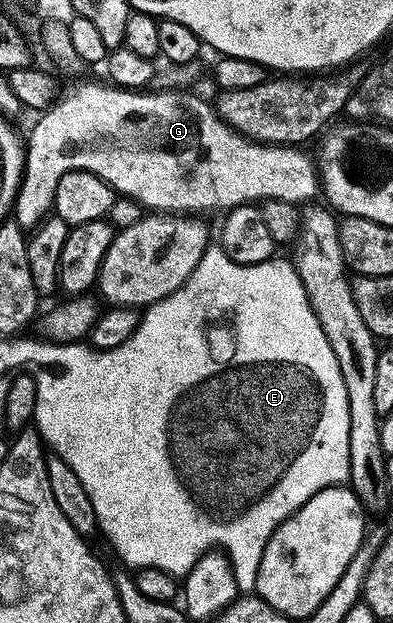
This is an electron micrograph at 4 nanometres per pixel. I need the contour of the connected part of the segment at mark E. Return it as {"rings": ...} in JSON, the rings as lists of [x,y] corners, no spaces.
{"rings":[[[211,247],[207,250],[207,254],[204,255],[195,274],[185,282],[181,289],[177,290],[171,297],[167,297],[150,307],[151,325],[143,323],[137,327],[137,331],[133,337],[123,346],[117,347],[116,350],[98,352],[83,343],[54,344],[44,339],[31,339],[29,344],[27,344],[27,353],[23,353],[23,361],[19,361],[19,366],[23,371],[30,370],[32,367],[35,368],[36,426],[34,425],[34,428],[37,430],[39,436],[43,438],[46,448],[52,454],[55,452],[75,472],[75,477],[79,480],[80,487],[87,492],[87,497],[91,500],[88,501],[89,507],[95,513],[98,528],[101,530],[101,533],[103,529],[104,535],[111,540],[112,547],[119,552],[120,559],[124,561],[122,564],[130,567],[132,570],[160,569],[161,572],[168,573],[171,577],[180,577],[180,579],[183,579],[197,567],[198,561],[207,553],[222,551],[226,553],[228,559],[231,561],[232,569],[236,575],[235,585],[237,589],[240,589],[240,594],[254,594],[259,572],[263,566],[265,547],[269,543],[269,539],[273,539],[273,535],[280,532],[286,526],[287,520],[301,507],[305,507],[305,503],[309,503],[309,499],[313,499],[313,495],[317,495],[326,489],[338,489],[346,486],[351,480],[351,412],[349,411],[349,391],[345,391],[345,378],[341,373],[341,365],[338,363],[337,355],[334,354],[333,347],[330,346],[329,339],[326,338],[325,331],[322,330],[318,315],[310,303],[310,297],[303,286],[302,279],[299,277],[298,268],[292,262],[290,265],[287,261],[279,260],[272,259],[260,265],[239,265],[223,248]]]}

